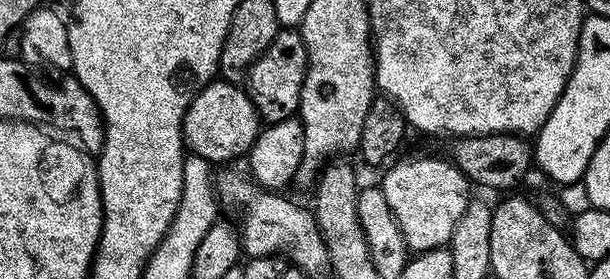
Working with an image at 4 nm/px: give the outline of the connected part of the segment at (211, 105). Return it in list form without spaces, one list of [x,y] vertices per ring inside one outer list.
[[[213,80],[196,93],[186,112],[184,145],[191,153],[204,157],[211,164],[232,164],[235,158],[243,159],[247,155],[261,129],[260,113],[250,100],[247,89],[235,82]]]

